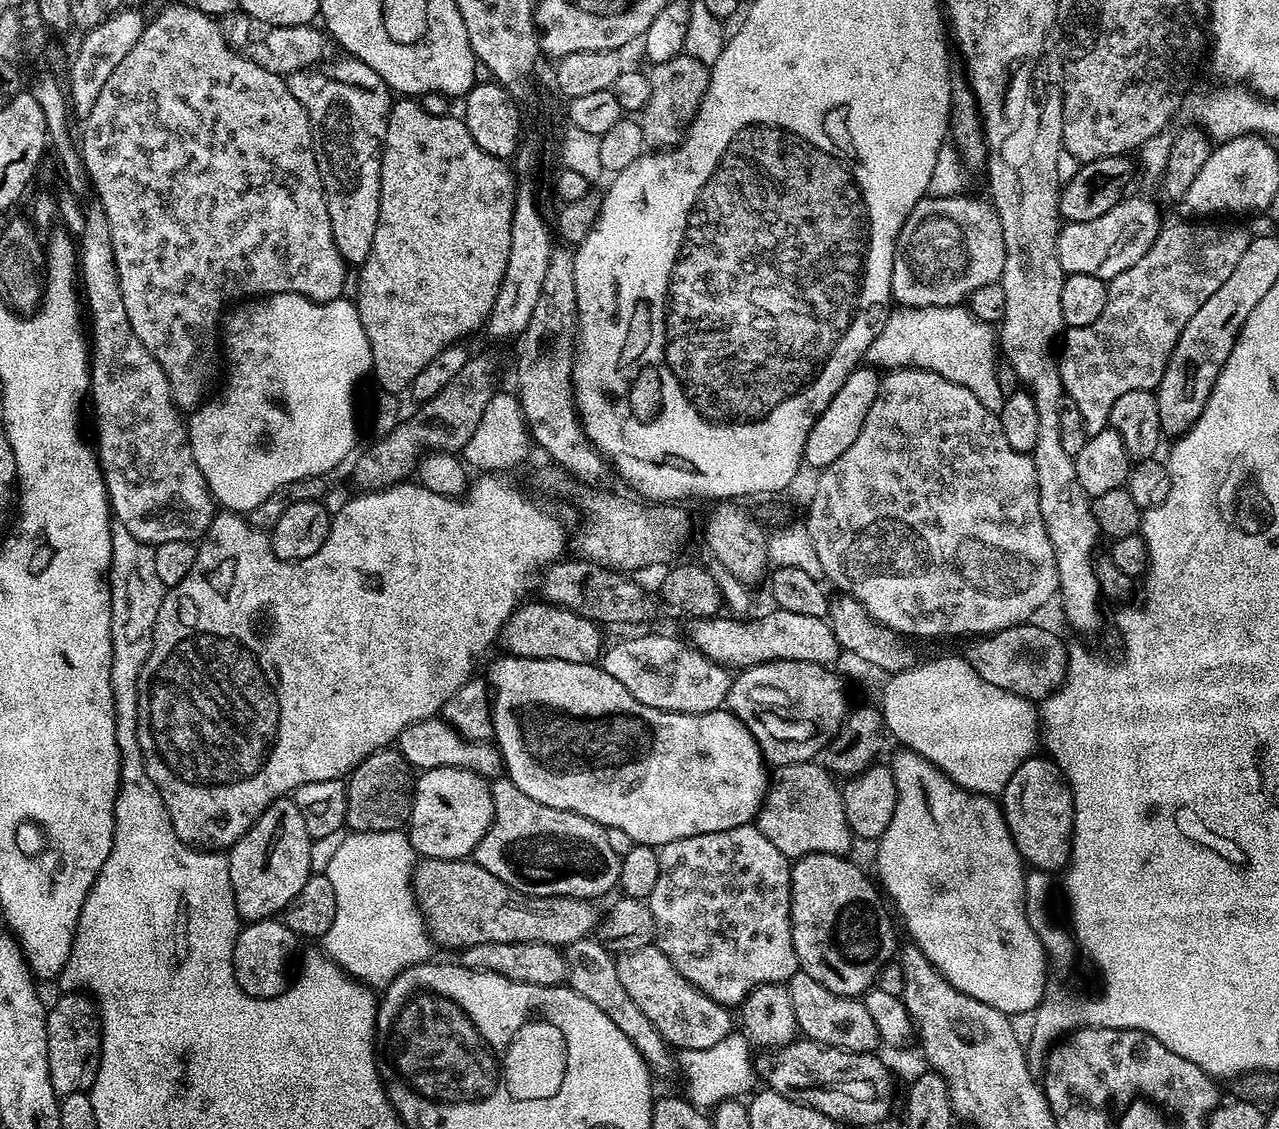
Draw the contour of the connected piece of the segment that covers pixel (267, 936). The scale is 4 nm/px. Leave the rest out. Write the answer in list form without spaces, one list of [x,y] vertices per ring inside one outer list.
[[[269,918],[245,923],[237,931],[232,955],[234,978],[238,986],[242,986],[242,990],[254,998],[269,1000],[281,996],[290,983],[288,963],[292,960],[292,951],[295,950],[296,943],[296,933],[288,929],[283,919]]]

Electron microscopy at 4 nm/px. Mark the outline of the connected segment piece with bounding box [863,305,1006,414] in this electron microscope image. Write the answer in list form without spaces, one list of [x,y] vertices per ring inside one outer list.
[[[926,305],[925,308],[896,306],[889,311],[878,338],[870,342],[863,358],[865,365],[877,370],[897,368],[921,368],[934,374],[942,374],[950,382],[966,386],[982,406],[999,413],[1006,393],[998,386],[998,340],[992,336],[972,336],[976,332],[989,331],[985,320],[974,319],[967,307],[957,305]]]

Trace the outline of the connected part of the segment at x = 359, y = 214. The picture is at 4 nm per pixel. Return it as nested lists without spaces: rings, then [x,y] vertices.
[[[343,58],[344,60],[333,59],[331,62],[323,65],[324,77],[315,76],[317,73],[312,70],[303,72],[294,72],[287,77],[288,89],[290,94],[294,94],[294,98],[298,98],[298,102],[302,102],[302,106],[308,115],[308,121],[312,127],[312,149],[316,152],[316,165],[320,171],[320,180],[324,183],[324,196],[328,200],[328,213],[330,214],[330,230],[334,234],[334,246],[338,246],[338,254],[344,259],[345,265],[359,266],[363,264],[364,259],[370,254],[370,246],[374,242],[374,230],[378,230],[378,210],[380,209],[380,152],[384,148],[384,135],[386,134],[386,126],[388,125],[388,111],[392,109],[394,103],[393,93],[388,87],[388,83],[379,76],[374,74],[374,70],[370,70],[370,66],[366,66],[362,61],[355,58]]]

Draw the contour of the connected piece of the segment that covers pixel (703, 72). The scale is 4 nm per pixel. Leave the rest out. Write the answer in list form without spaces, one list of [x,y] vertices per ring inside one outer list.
[[[683,54],[647,69],[650,98],[638,114],[645,145],[652,150],[675,148],[684,139],[685,131],[700,109],[708,89],[709,65]]]

